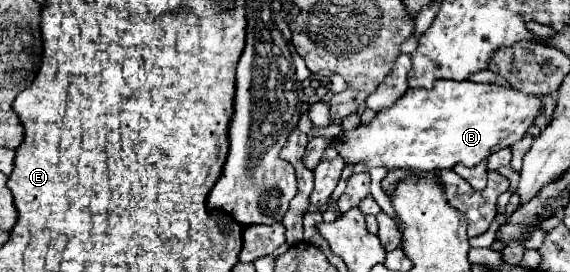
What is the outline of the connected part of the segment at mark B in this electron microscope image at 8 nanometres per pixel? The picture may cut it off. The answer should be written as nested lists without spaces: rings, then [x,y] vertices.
[[[436,80],[432,90],[426,88],[408,88],[402,98],[396,100],[390,108],[384,108],[376,112],[376,116],[356,126],[350,132],[342,132],[340,136],[334,136],[332,140],[338,140],[338,154],[344,160],[344,164],[358,164],[364,162],[364,166],[382,166],[388,170],[394,168],[416,168],[416,170],[444,170],[454,168],[454,164],[464,166],[476,166],[490,154],[512,146],[518,142],[526,130],[534,124],[534,118],[540,114],[542,102],[534,94],[524,94],[516,88],[502,88],[496,84],[476,84],[470,80],[456,82],[456,80]]]

